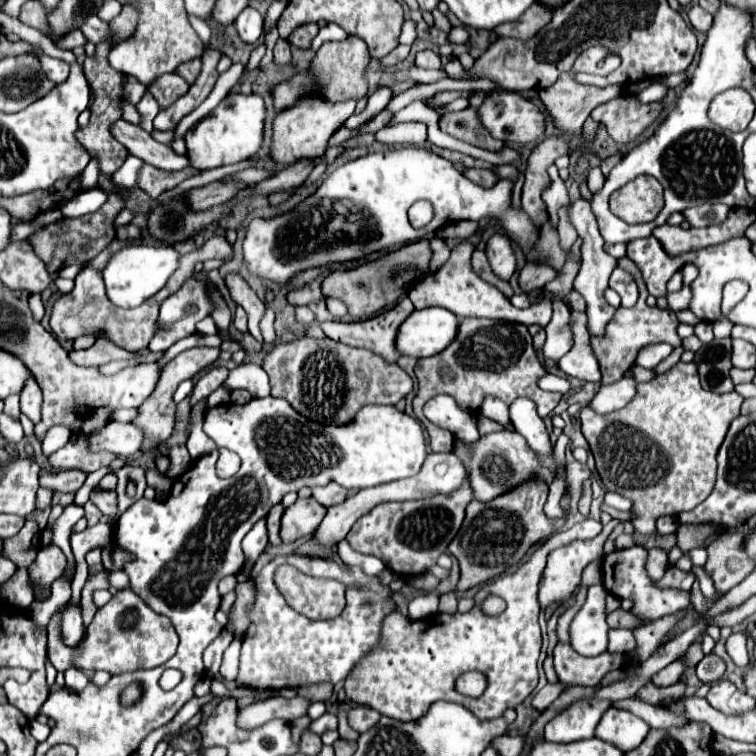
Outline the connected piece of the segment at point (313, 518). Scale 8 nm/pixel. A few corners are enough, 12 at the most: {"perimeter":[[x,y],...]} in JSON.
{"perimeter":[[298,498],[282,514],[282,540],[314,532],[326,508]]}

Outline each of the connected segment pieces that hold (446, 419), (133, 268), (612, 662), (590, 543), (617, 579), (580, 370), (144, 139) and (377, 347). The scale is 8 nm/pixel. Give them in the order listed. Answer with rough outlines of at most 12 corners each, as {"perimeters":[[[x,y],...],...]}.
{"perimeters":[[[434,396],[424,416],[450,430],[456,440],[480,438],[476,418],[450,396]],[[130,246],[102,270],[106,296],[136,308],[162,290],[182,254]],[[556,644],[560,682],[598,686],[604,674],[622,668],[622,654],[586,658],[570,644]],[[606,538],[572,540],[548,554],[538,600],[566,602]],[[642,546],[602,560],[604,588],[632,600],[642,626],[690,604],[690,592],[660,588]],[[572,310],[574,348],[558,366],[584,382],[598,382],[586,314]],[[126,120],[114,122],[112,136],[130,154],[160,170],[190,164],[186,154],[156,142]],[[410,298],[354,324],[322,322],[328,338],[386,362],[402,356],[396,336],[414,312]]]}

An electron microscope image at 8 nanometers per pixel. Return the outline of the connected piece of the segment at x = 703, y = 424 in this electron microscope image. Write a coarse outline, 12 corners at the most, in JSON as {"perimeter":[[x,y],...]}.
{"perimeter":[[696,364],[580,412],[638,534],[710,494],[744,398],[702,390]]}

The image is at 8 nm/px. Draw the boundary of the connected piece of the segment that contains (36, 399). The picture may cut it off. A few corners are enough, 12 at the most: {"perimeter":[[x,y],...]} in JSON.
{"perimeter":[[32,380],[20,394],[20,408],[40,422],[42,390]]}

